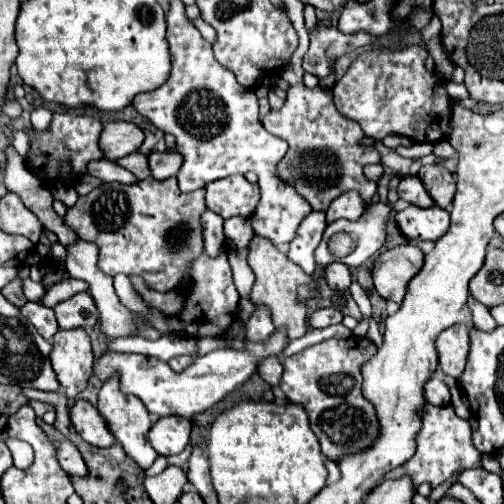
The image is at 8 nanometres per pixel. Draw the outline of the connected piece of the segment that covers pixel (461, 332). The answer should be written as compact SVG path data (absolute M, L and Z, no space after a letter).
M452 325L450 329L442 331L436 339L436 351L440 369L446 375L458 379L468 357L468 325Z

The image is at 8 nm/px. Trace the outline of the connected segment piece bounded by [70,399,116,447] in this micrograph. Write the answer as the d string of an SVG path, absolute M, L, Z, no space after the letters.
M80 399L70 407L70 421L76 433L94 447L110 447L116 439L108 435L108 427L104 419L98 415L98 409L88 401Z

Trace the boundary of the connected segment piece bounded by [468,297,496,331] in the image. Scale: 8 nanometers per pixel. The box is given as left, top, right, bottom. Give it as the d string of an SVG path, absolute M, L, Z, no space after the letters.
M468 297L468 307L470 307L470 311L472 311L472 323L476 325L476 327L480 327L482 331L492 331L494 327L496 327L496 321L492 319L492 315L490 315L490 309L486 307L486 305L482 305L482 303L478 303L474 297Z

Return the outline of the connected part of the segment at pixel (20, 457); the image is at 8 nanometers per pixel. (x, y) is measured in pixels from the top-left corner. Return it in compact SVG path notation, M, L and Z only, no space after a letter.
M8 438L6 445L12 454L13 465L16 468L24 470L33 463L34 451L28 443L18 439Z

